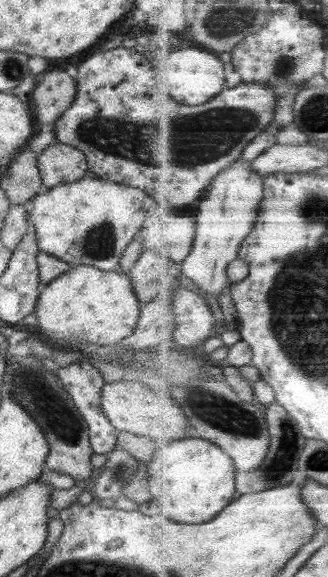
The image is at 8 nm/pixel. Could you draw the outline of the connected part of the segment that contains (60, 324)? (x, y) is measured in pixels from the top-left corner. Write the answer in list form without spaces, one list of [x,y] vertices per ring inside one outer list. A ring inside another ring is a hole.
[[[72,265],[66,273],[40,288],[34,313],[48,344],[54,343],[53,347],[64,351],[78,351],[85,345],[110,347],[130,337],[136,329],[140,307],[129,275]]]

